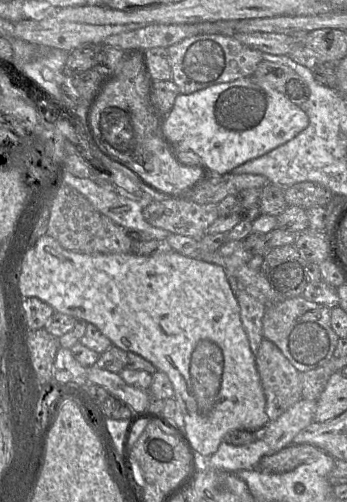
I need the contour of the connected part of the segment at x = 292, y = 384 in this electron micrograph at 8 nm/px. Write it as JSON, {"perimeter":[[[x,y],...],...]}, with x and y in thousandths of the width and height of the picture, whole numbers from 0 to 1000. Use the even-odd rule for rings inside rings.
{"perimeter":[[[769,675],[752,679],[735,717],[767,795],[767,825],[790,839],[870,795],[865,743]]]}

